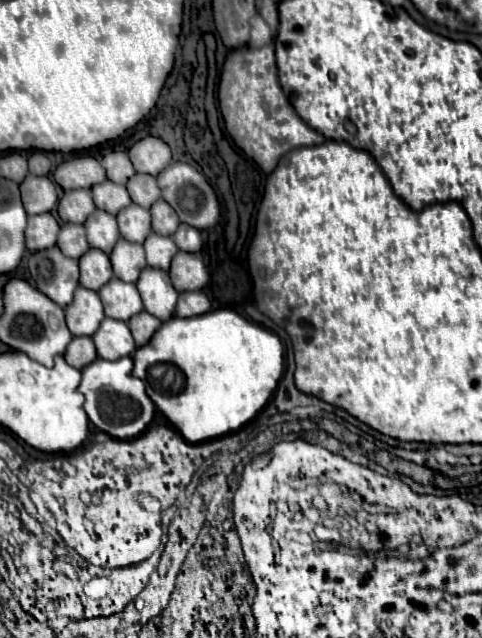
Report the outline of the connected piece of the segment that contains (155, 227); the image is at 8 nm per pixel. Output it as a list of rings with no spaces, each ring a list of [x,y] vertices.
[[[158,199],[158,201],[150,207],[150,213],[152,213],[152,231],[154,231],[154,233],[170,237],[170,235],[176,231],[180,219],[178,219],[176,211],[174,211],[164,199]]]

